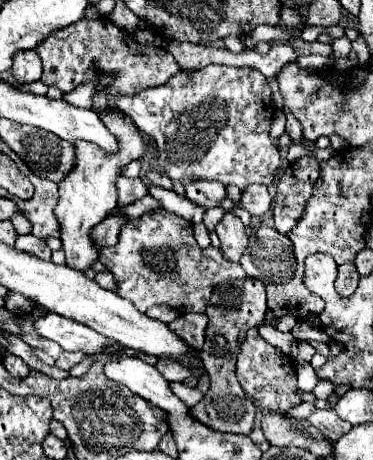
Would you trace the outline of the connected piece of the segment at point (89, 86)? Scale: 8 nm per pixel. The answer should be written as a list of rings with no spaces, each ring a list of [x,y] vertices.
[[[104,75],[100,81],[86,81],[80,87],[76,87],[72,93],[64,95],[64,101],[74,107],[92,107],[92,95],[96,89],[106,87],[112,81],[112,75]]]

